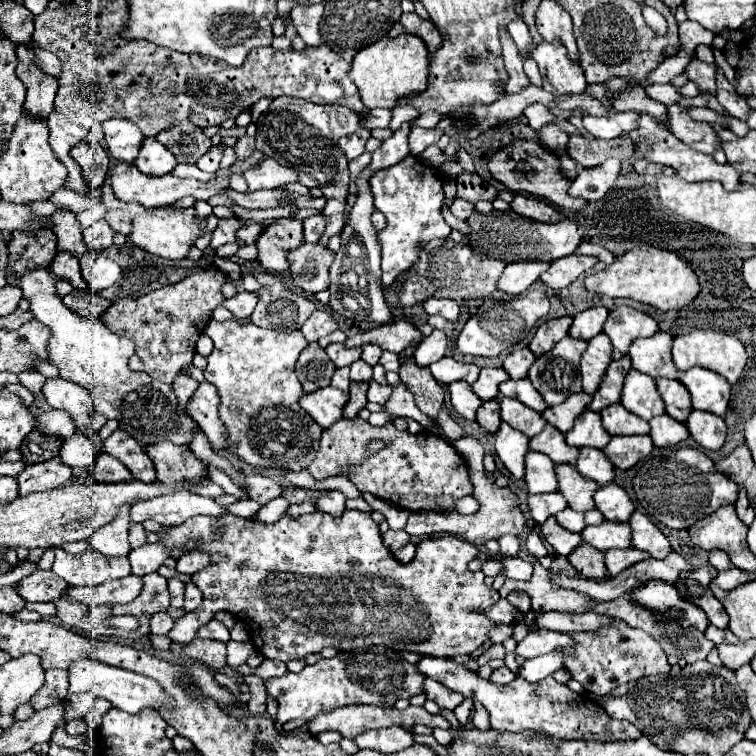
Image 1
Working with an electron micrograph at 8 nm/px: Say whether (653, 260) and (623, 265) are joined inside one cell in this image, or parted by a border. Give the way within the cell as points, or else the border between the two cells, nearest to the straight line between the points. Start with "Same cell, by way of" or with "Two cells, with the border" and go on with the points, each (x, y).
Same cell, by way of (638, 264)

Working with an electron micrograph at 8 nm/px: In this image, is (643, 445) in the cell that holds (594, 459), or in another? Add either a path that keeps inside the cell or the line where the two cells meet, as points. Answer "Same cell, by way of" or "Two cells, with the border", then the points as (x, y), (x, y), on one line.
Two cells, with the border (603, 450), (604, 454), (606, 454), (606, 456), (608, 457), (608, 460), (610, 460), (610, 462), (614, 464), (615, 469)

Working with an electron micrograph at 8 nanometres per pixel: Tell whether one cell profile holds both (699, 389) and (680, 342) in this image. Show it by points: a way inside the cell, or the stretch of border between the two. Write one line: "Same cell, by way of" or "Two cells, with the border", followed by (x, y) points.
Two cells, with the border (684, 371), (696, 366), (707, 368), (723, 376), (731, 385)

